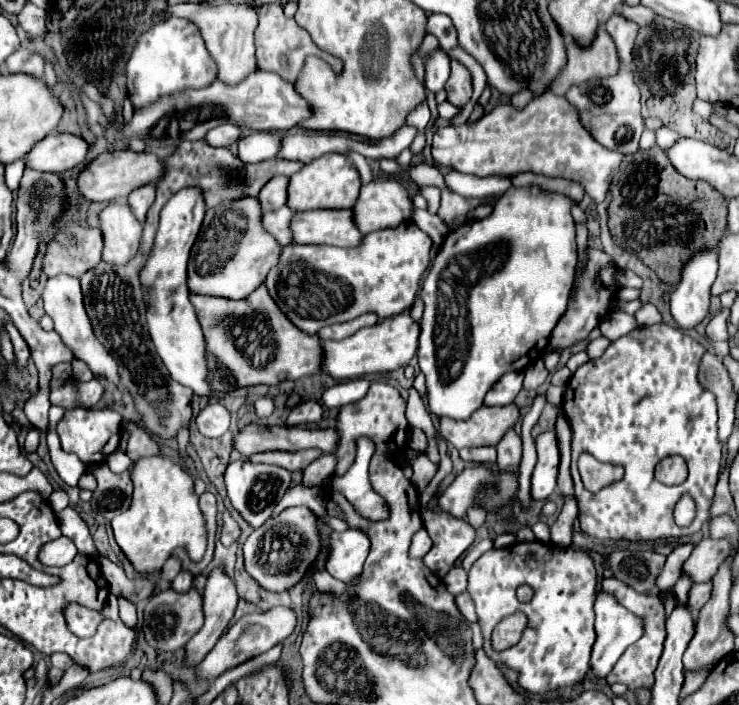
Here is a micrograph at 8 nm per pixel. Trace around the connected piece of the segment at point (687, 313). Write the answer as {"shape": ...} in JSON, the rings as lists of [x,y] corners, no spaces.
{"shape":[[[700,252],[682,270],[682,280],[670,296],[672,316],[680,328],[696,328],[710,310],[710,286],[716,280],[716,252]]]}

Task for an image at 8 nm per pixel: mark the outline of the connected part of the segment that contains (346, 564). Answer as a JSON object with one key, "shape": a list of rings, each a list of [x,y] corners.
{"shape":[[[358,530],[334,532],[330,536],[330,558],[326,566],[334,566],[334,578],[348,582],[362,572],[370,552],[370,540]]]}

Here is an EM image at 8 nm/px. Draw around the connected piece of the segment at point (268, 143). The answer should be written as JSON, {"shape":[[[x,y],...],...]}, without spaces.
{"shape":[[[254,132],[244,136],[238,142],[238,158],[246,164],[270,160],[278,156],[278,148],[282,148],[282,136],[270,132]]]}

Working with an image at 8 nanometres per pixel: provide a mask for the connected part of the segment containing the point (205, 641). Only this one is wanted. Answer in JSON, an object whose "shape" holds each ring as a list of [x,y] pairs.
{"shape":[[[216,566],[208,574],[204,588],[204,626],[186,644],[186,664],[194,666],[214,648],[218,638],[228,628],[238,604],[238,592],[234,580],[226,574],[224,566]]]}

